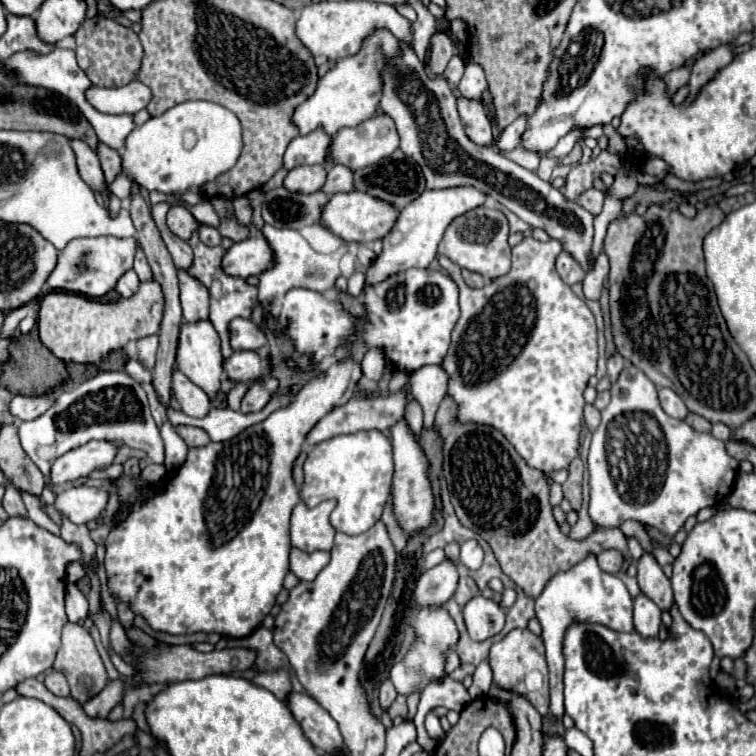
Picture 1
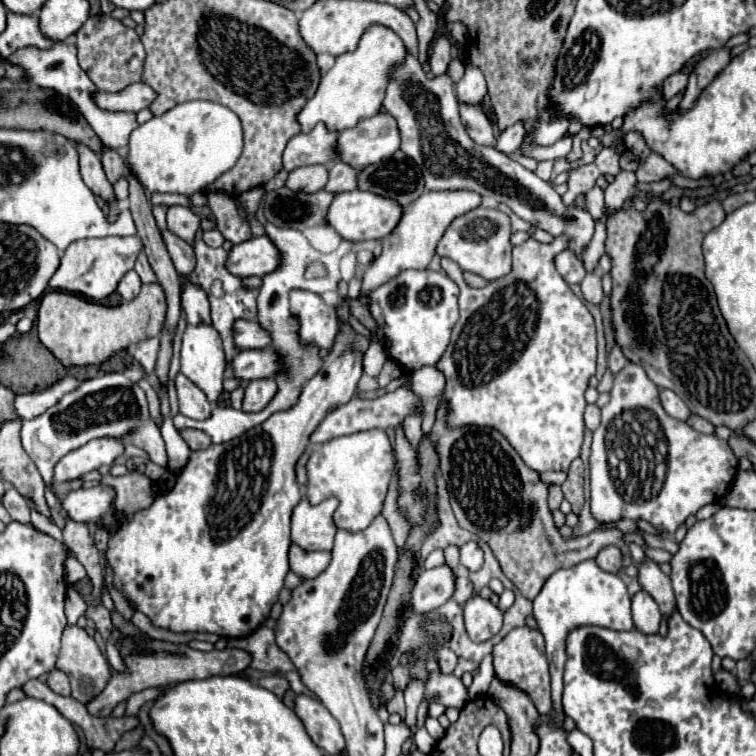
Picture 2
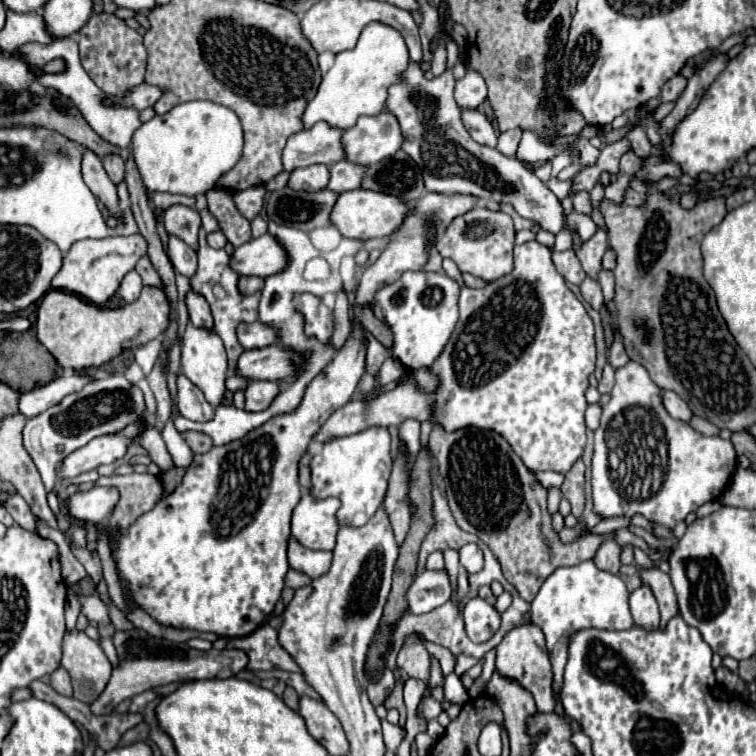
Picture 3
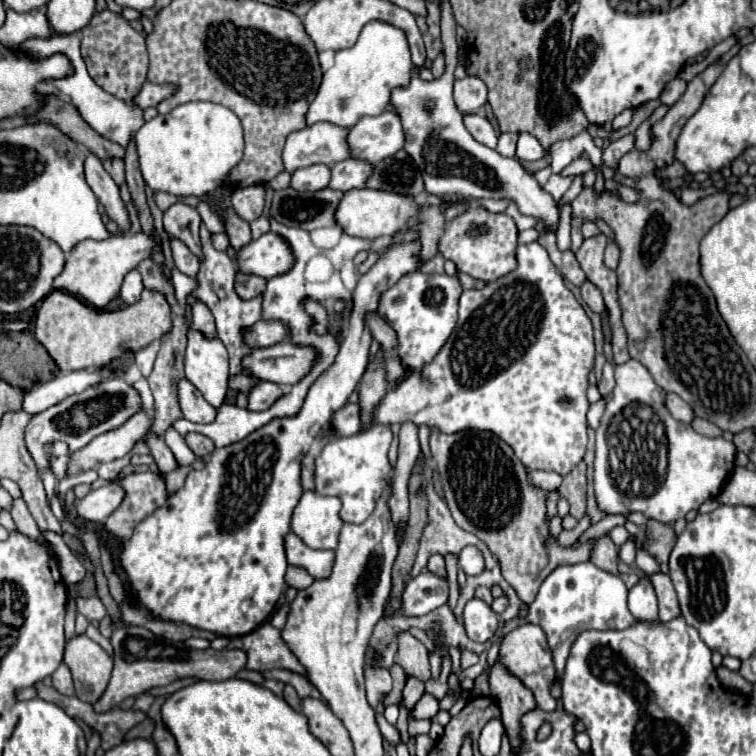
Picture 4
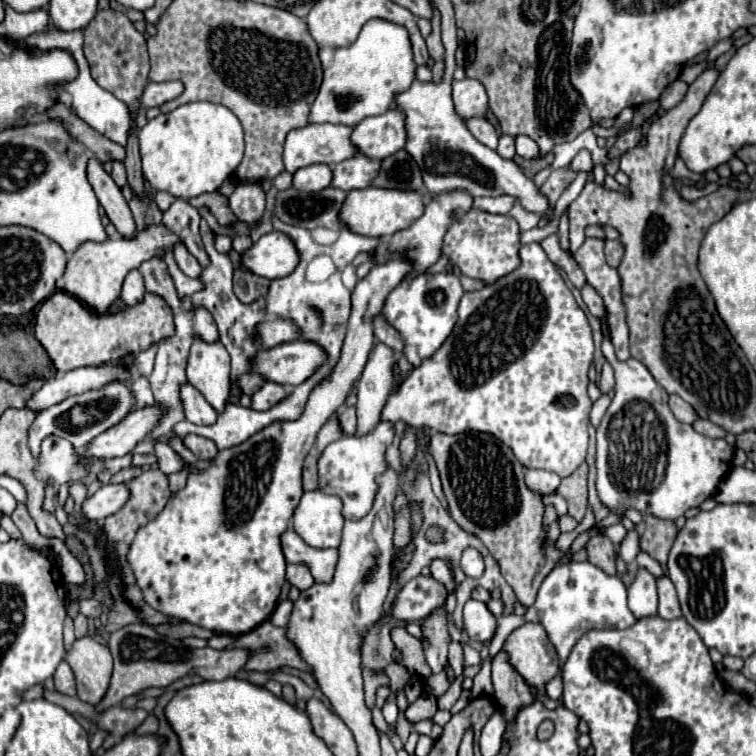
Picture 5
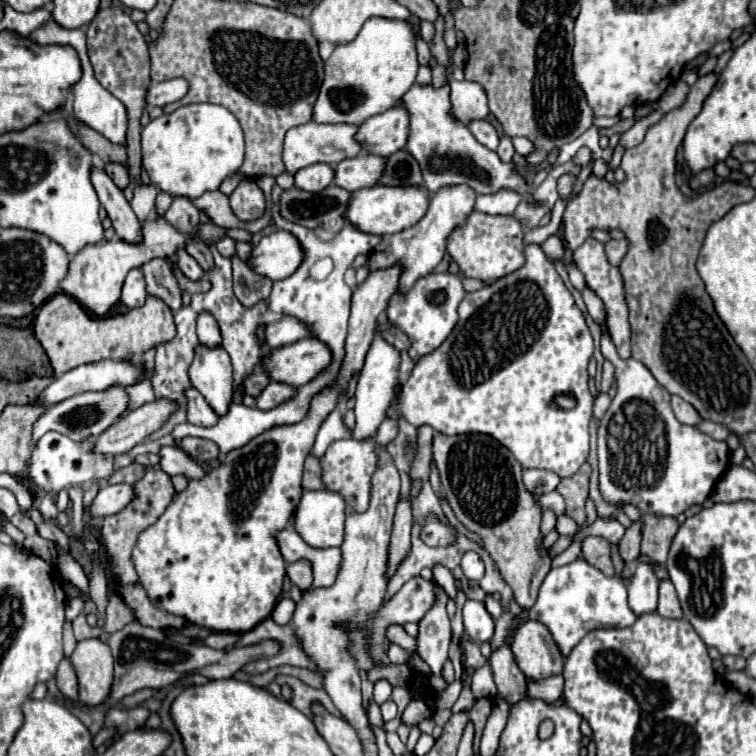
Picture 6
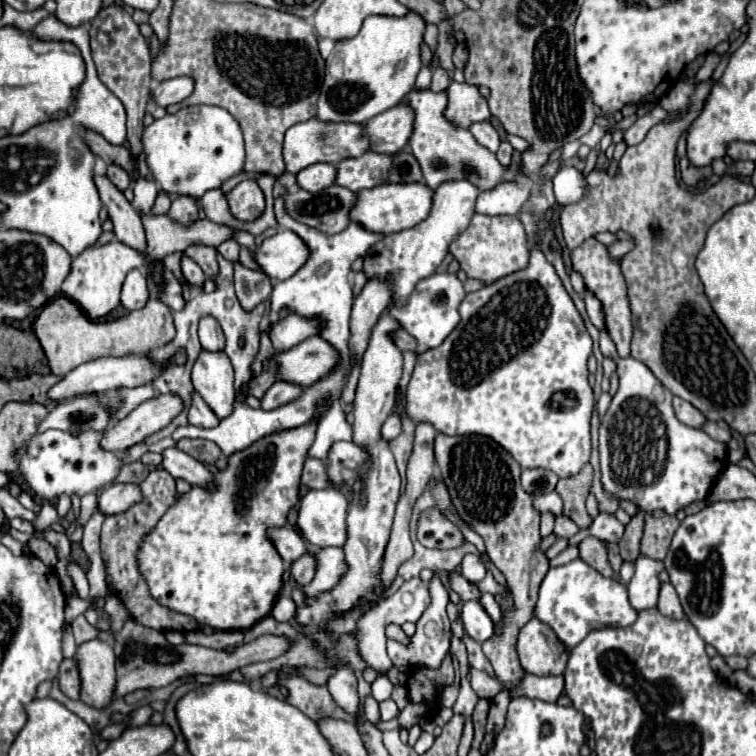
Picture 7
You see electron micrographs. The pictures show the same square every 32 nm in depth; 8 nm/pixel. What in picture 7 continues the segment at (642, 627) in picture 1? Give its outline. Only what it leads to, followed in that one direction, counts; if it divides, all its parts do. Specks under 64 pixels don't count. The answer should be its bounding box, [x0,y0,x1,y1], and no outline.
[628,554,664,612]

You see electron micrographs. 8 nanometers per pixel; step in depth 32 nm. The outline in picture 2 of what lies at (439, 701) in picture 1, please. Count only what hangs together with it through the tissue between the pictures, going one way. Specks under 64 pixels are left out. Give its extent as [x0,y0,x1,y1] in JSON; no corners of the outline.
[418,672,470,734]

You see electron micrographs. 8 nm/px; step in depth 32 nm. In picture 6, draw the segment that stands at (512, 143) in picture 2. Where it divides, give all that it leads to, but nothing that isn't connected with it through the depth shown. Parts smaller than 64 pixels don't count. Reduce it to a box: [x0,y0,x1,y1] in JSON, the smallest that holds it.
[496,136,514,162]

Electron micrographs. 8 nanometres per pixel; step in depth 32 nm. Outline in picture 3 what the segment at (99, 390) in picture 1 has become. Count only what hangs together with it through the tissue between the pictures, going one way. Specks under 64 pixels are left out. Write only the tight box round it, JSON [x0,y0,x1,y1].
[24,374,174,492]

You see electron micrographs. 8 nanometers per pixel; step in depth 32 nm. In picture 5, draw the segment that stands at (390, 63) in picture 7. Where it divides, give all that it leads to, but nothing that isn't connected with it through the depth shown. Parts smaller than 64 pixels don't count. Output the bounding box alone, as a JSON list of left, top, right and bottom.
[310,18,416,126]

